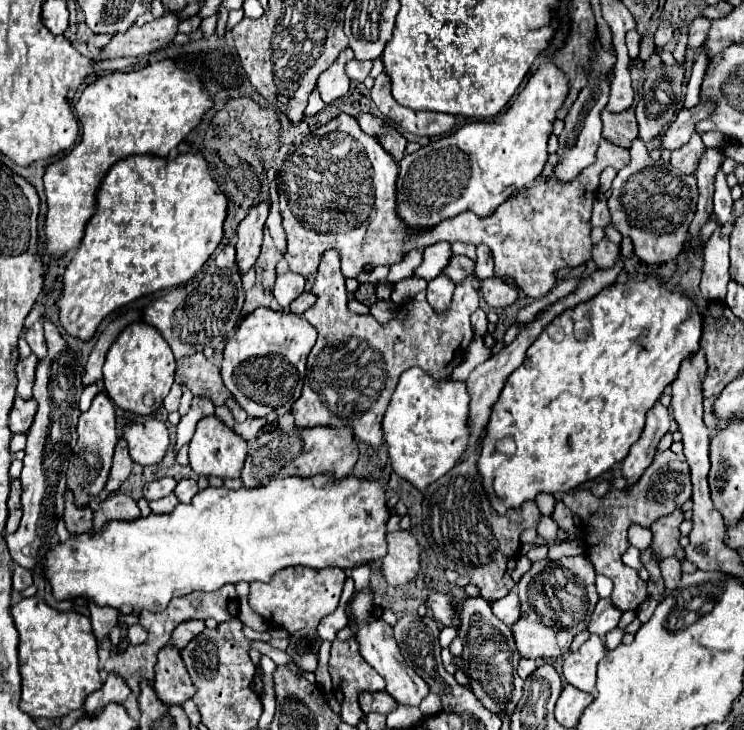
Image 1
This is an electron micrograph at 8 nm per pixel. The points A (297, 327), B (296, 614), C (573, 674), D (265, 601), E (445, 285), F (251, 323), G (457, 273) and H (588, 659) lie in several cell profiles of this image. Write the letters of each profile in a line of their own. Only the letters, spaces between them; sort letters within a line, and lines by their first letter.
A F
B D
C H
E
G

